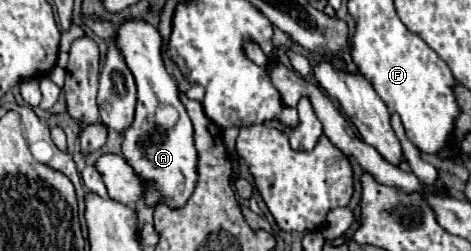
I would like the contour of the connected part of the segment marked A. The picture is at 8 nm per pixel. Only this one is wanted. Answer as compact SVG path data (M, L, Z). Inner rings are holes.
M128 20L118 28L116 42L138 86L136 116L124 132L122 156L142 182L146 206L154 208L158 202L170 208L184 206L198 182L198 152L194 150L194 128L180 102L176 80L162 60L162 36L148 22Z

